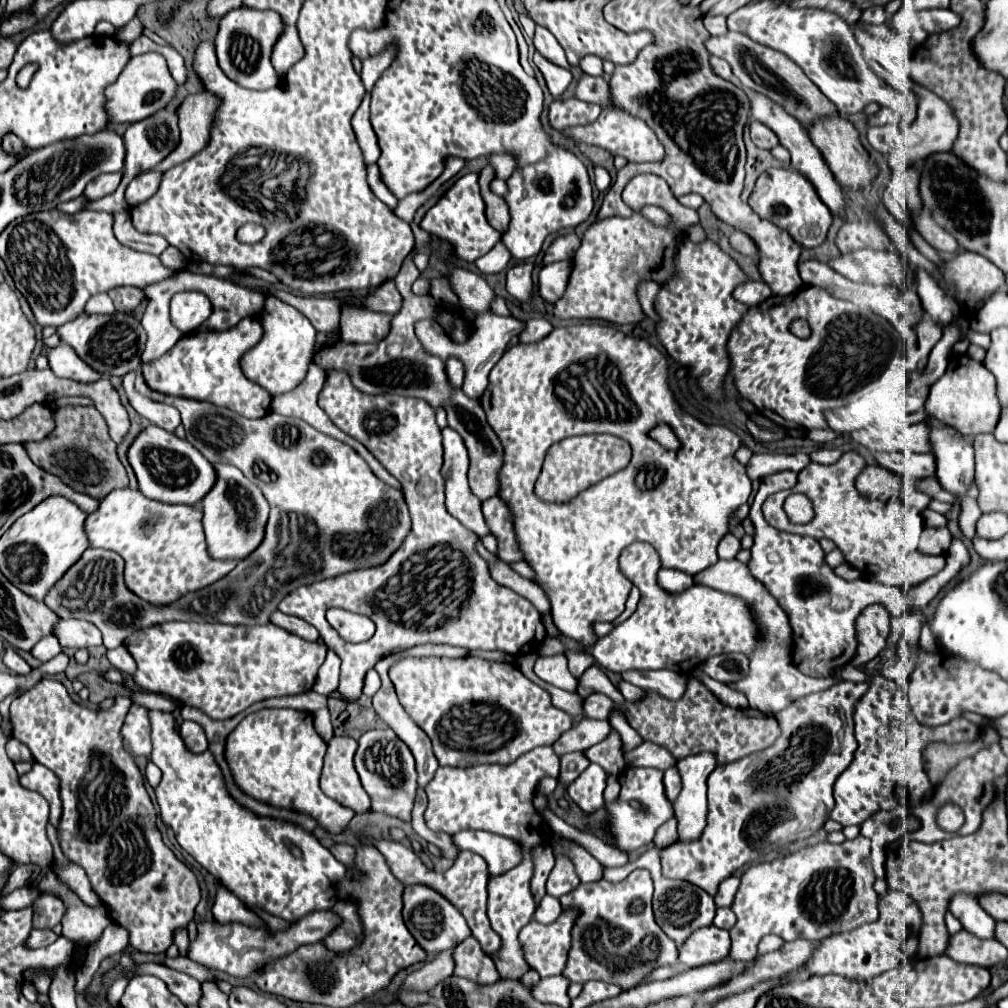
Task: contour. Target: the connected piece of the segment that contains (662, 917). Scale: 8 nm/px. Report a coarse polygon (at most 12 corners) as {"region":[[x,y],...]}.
{"region":[[650,846],[636,862],[606,868],[622,882],[634,868],[654,880],[656,924],[678,946],[712,924],[714,898],[684,880],[660,874]]}

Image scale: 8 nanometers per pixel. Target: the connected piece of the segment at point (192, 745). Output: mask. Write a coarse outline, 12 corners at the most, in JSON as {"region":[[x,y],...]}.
{"region":[[186,720],[180,726],[188,750],[204,752],[208,748],[204,728]]}

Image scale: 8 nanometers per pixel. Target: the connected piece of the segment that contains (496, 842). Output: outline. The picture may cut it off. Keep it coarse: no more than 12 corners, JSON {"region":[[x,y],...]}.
{"region":[[484,830],[452,834],[458,850],[482,856],[490,874],[520,862],[512,840]]}

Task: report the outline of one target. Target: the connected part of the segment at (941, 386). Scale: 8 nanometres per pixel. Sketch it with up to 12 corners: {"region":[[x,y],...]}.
{"region":[[952,356],[926,412],[964,436],[994,432],[996,378]]}

